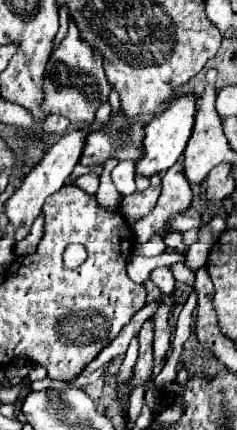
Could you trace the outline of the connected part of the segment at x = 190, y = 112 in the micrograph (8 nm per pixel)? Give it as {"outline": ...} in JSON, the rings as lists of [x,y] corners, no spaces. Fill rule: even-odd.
{"outline":[[[184,94],[174,98],[160,116],[154,116],[148,124],[146,124],[146,138],[144,138],[144,156],[136,162],[136,172],[144,174],[144,176],[152,176],[158,172],[168,170],[170,166],[174,166],[174,162],[182,156],[186,142],[192,134],[192,124],[194,124],[194,116],[196,116],[196,102],[198,96],[196,94]]]}

